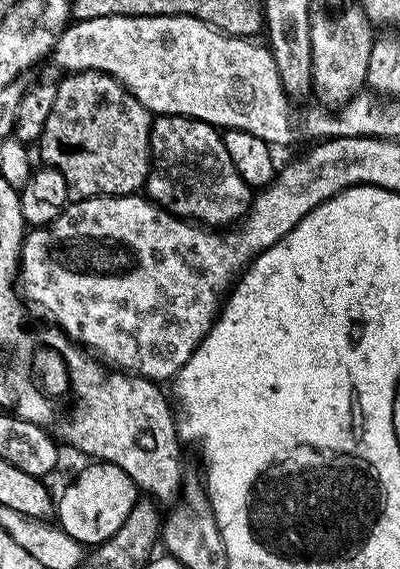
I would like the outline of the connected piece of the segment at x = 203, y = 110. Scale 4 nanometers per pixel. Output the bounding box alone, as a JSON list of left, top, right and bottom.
[52,16,294,146]

